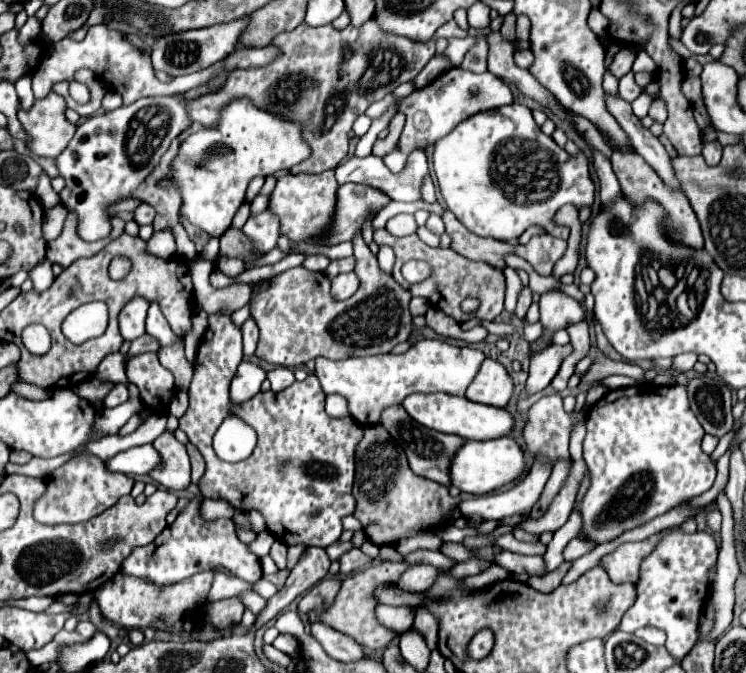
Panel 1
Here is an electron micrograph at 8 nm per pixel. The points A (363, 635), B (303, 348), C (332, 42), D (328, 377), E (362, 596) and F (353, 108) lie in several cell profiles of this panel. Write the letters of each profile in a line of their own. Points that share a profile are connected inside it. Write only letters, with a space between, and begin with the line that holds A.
A E
B
C F
D

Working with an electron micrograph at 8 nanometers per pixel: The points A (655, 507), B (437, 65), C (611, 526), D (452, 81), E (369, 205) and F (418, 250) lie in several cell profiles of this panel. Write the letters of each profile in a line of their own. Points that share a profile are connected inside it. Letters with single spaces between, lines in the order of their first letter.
A C
B
D
E
F

